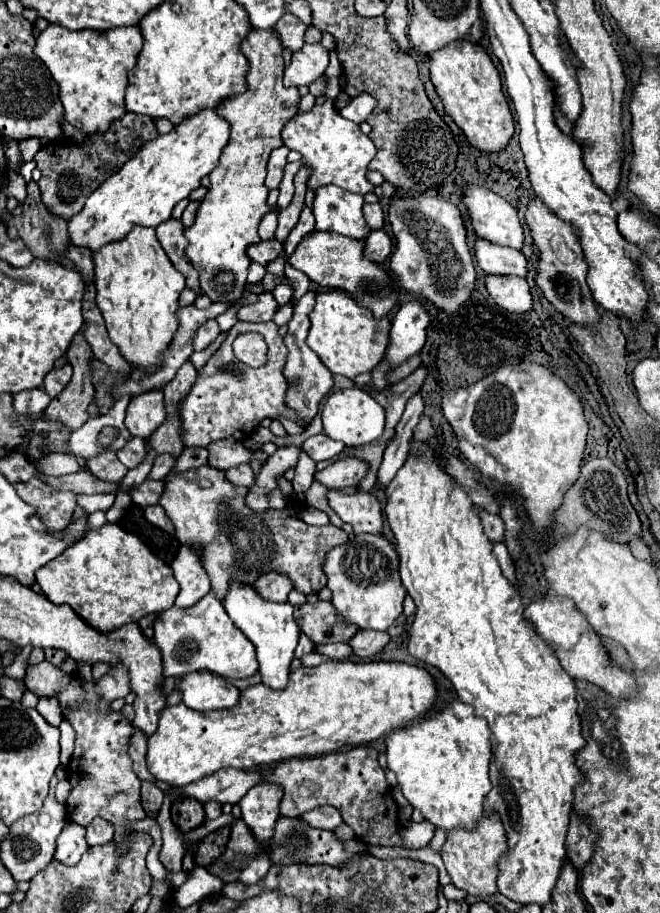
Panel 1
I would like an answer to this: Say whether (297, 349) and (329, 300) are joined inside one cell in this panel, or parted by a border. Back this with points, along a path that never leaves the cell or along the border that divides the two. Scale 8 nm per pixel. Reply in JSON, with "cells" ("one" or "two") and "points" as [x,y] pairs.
{"cells":"two","points":[[316,289],[313,309],[308,315],[311,325],[306,343],[333,375]]}

